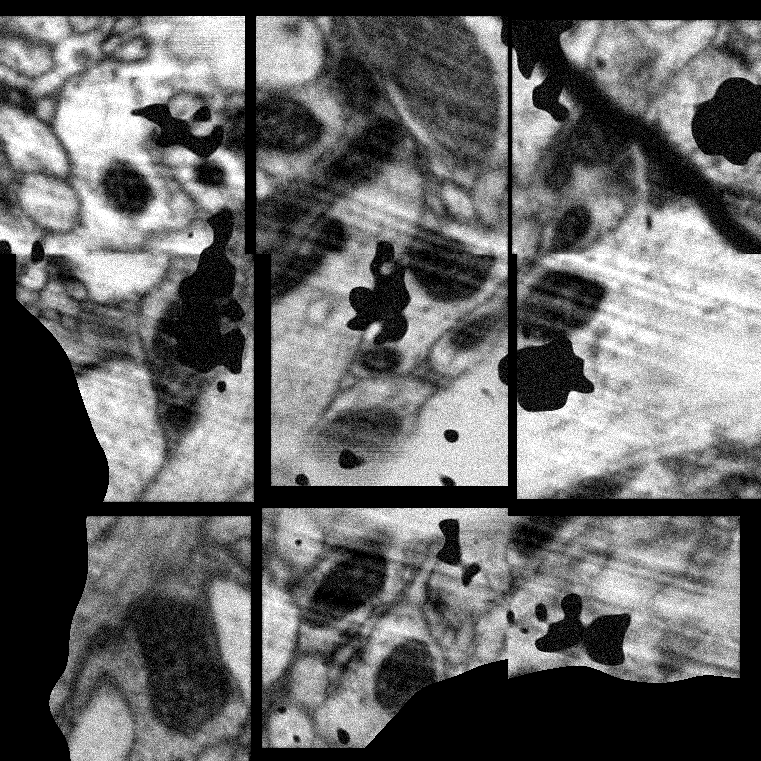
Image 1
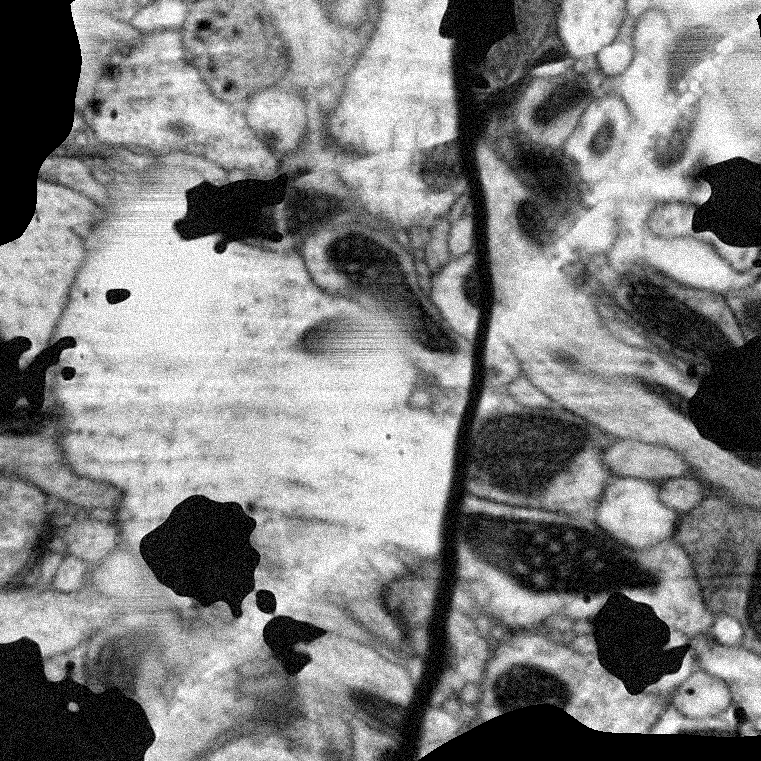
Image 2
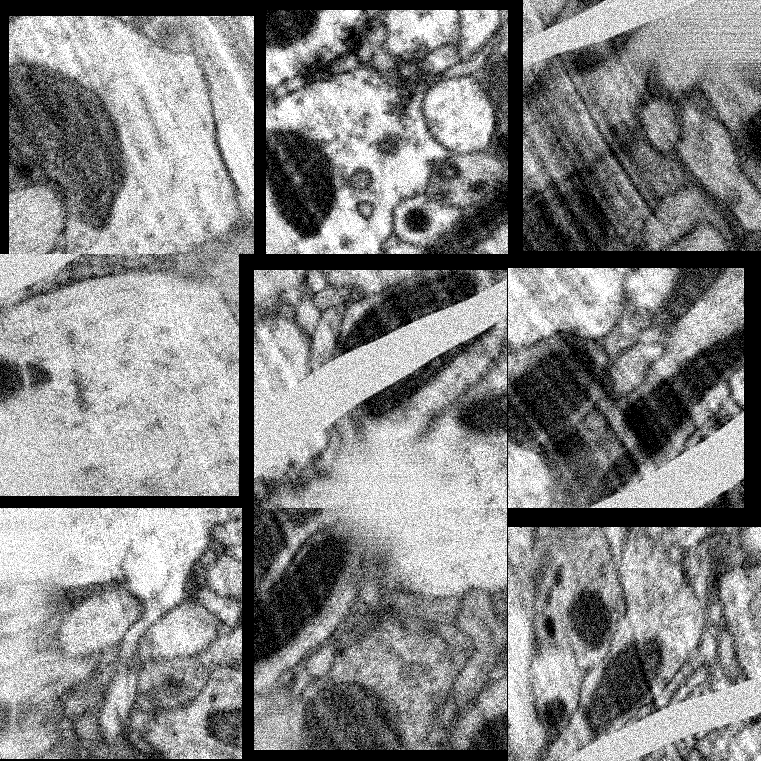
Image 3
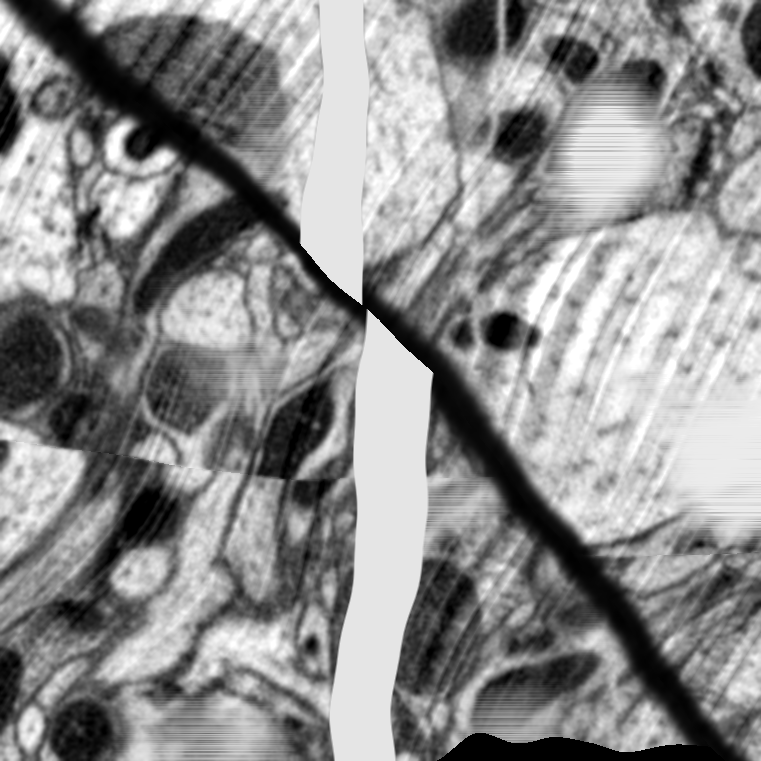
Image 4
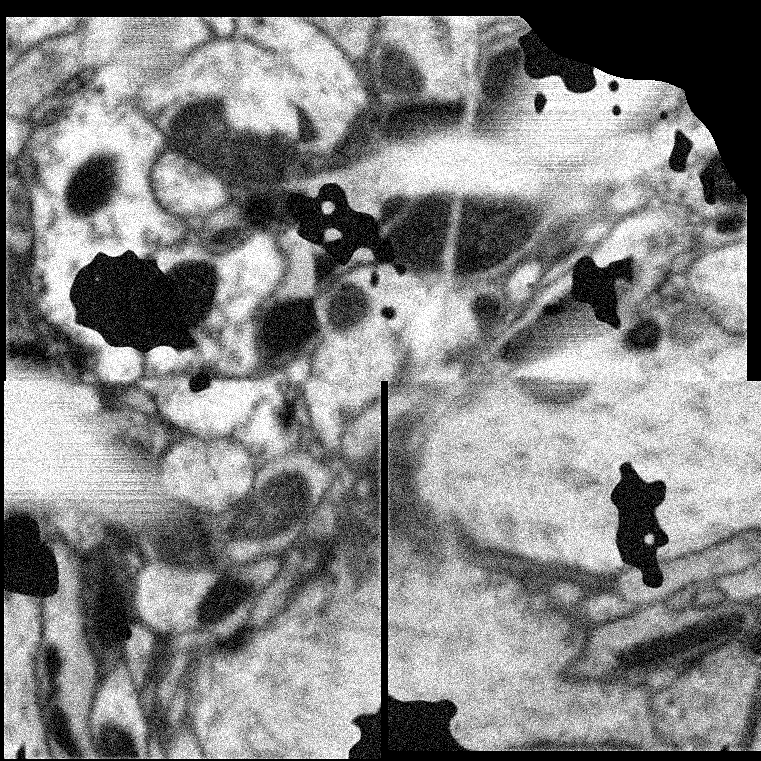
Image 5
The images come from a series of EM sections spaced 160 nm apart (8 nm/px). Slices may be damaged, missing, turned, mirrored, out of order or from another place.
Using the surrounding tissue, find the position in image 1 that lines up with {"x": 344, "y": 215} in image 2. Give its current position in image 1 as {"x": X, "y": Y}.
{"x": 580, "y": 190}

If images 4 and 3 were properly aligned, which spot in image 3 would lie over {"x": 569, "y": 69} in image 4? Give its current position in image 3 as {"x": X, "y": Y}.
{"x": 586, "y": 633}

